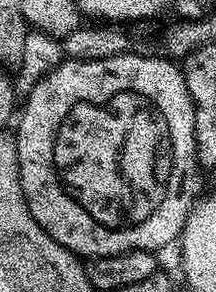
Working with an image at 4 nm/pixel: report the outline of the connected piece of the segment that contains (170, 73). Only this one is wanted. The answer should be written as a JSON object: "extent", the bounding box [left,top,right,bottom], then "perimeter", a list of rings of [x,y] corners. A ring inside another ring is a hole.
{"extent":[16,50,200,258],"perimeter":[[[131,50],[122,56],[113,56],[103,60],[71,60],[63,59],[46,76],[40,77],[36,86],[25,93],[23,102],[20,104],[20,115],[18,120],[18,136],[16,143],[18,146],[18,169],[20,170],[20,186],[24,190],[24,198],[32,218],[44,229],[49,236],[60,246],[64,246],[69,252],[74,253],[79,258],[93,258],[95,256],[119,256],[122,252],[153,252],[159,251],[154,244],[142,244],[142,228],[137,224],[131,228],[105,228],[103,224],[98,224],[92,214],[84,212],[74,200],[73,196],[62,187],[62,181],[58,179],[58,171],[54,168],[54,143],[56,134],[60,130],[60,122],[72,110],[72,106],[77,104],[92,103],[100,104],[104,100],[111,100],[116,94],[121,92],[135,92],[140,94],[145,100],[151,100],[154,109],[161,114],[164,122],[168,126],[170,135],[170,145],[174,151],[174,165],[176,171],[172,176],[186,176],[190,180],[190,197],[197,201],[200,196],[200,165],[198,163],[198,151],[196,150],[196,114],[194,113],[194,103],[192,94],[188,94],[186,79],[181,67],[175,61],[165,59],[157,54],[141,54],[137,56],[137,51]],[[186,136],[190,136],[190,168],[186,168]]]}

